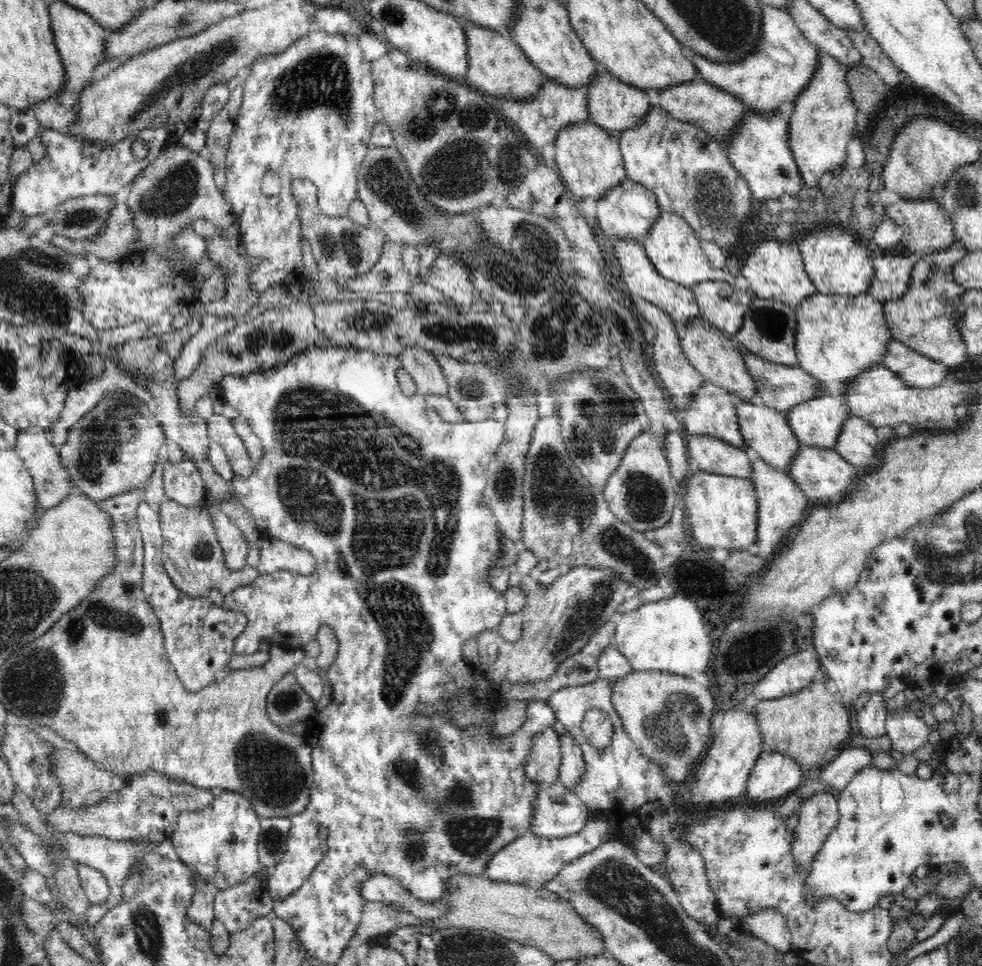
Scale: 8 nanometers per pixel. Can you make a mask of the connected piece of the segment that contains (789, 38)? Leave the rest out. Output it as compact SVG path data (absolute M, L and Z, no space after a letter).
M768 4L761 6L763 38L744 60L716 62L695 52L687 51L687 55L708 84L729 92L754 112L774 114L784 102L793 104L796 96L810 84L820 59L818 48L805 38L788 12Z

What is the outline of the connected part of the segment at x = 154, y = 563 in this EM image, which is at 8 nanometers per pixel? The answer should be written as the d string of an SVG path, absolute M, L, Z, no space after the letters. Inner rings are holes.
M142 500L137 508L137 520L144 543L143 591L160 619L166 656L188 691L196 692L213 686L230 673L228 662L235 655L234 640L246 630L248 617L242 612L224 609L206 597L188 596L176 588L163 563L159 512L156 507L152 509L152 505Z

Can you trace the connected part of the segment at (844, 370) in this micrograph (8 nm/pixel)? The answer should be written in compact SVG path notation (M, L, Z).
M817 291L795 310L798 366L822 383L824 390L832 395L846 397L846 389L853 379L879 364L893 340L883 302L868 294L830 295Z

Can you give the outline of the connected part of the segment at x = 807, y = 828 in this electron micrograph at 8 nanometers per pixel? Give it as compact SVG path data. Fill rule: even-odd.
M830 793L804 799L798 808L798 825L792 838L793 858L800 871L811 866L830 831L839 821L838 802Z

